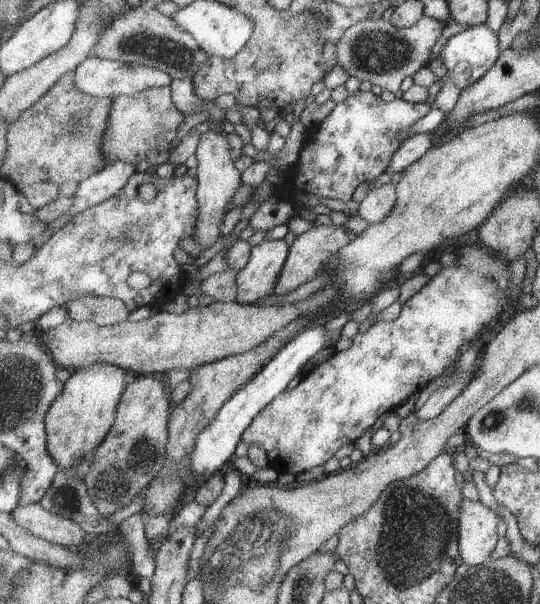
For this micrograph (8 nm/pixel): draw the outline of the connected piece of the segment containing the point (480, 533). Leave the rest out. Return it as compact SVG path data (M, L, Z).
M463 499L460 513L461 553L469 566L487 564L497 547L497 525L501 520L481 501Z

